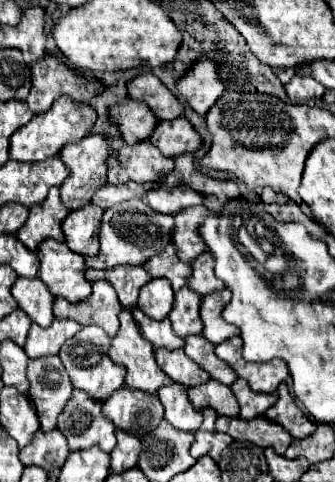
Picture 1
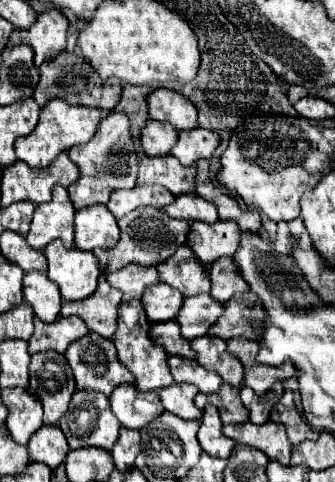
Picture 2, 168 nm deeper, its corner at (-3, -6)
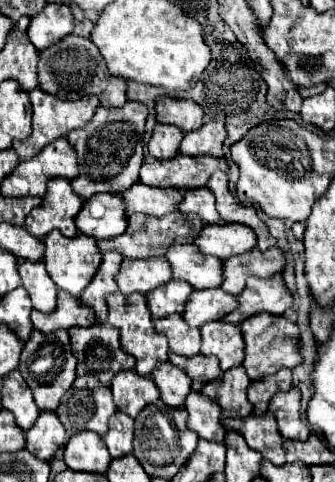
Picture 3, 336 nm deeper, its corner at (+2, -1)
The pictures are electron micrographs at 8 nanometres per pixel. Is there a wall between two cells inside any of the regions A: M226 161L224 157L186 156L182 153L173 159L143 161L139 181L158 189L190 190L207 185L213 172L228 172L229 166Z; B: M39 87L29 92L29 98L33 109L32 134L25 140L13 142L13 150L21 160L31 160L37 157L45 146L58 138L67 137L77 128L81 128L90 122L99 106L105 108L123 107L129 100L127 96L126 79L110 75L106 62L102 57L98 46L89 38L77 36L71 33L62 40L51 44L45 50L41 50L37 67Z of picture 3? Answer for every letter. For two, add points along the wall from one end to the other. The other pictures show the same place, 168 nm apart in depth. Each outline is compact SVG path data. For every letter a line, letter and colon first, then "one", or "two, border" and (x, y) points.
A: one
B: two, border (39, 87), (63, 99), (73, 100), (83, 95), (93, 94), (101, 105)

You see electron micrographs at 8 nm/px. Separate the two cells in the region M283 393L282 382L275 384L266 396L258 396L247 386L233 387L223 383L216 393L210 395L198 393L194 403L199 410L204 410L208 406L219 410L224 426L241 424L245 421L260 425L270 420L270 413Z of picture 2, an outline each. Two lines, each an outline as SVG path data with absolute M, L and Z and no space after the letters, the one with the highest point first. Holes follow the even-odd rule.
M282 382L274 385L266 396L258 396L247 386L241 386L240 399L243 406L249 410L249 419L254 425L267 423L273 407L281 399L284 393Z
M223 383L216 393L204 395L198 393L194 403L199 410L213 406L219 410L220 419L224 426L230 424L241 424L249 419L249 410L243 406L240 399L240 387L233 387Z

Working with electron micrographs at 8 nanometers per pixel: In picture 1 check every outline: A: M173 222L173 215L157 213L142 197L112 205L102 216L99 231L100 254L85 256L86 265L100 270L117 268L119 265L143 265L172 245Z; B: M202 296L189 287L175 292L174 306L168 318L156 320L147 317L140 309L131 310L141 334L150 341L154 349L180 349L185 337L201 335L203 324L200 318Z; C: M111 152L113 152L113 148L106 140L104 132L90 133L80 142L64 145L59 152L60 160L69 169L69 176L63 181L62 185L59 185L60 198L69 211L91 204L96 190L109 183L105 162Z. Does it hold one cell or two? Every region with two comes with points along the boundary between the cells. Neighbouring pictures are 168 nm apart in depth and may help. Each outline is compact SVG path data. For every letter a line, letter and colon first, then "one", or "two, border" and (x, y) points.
A: one
B: two, border (168, 317), (172, 330), (178, 336), (184, 338)
C: one

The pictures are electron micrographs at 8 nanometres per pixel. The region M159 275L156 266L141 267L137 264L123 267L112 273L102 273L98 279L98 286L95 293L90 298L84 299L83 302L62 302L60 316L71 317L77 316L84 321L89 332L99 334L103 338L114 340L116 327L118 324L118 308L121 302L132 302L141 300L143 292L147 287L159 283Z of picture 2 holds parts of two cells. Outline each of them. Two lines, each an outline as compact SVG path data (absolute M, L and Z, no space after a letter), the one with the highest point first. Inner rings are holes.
M137 264L106 274L106 281L121 290L122 302L125 303L141 300L147 287L160 282L156 266L141 267Z
M102 273L95 293L83 302L62 302L60 316L77 316L84 321L89 332L114 340L118 324L118 308L122 302L121 290L106 281Z

